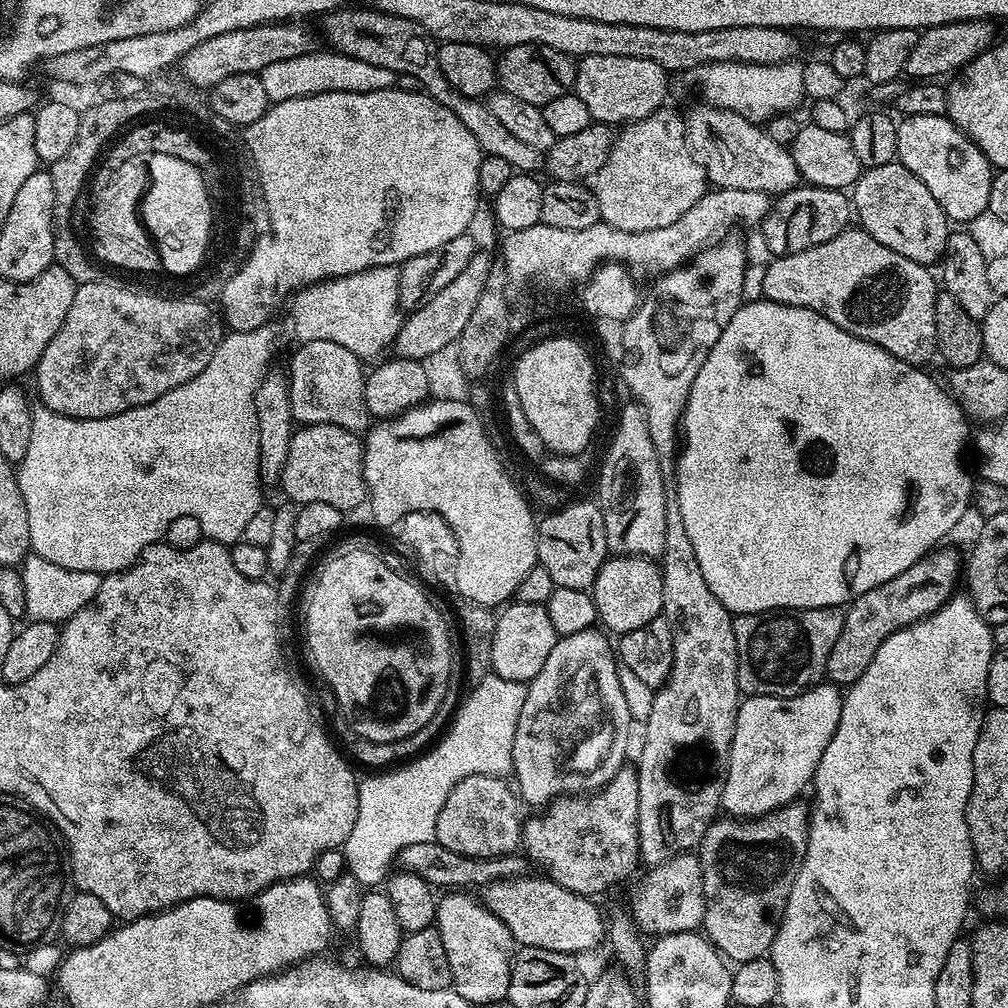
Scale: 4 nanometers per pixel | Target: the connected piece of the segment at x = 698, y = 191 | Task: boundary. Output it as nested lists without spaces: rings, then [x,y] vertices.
[[[665,106],[615,133],[610,156],[594,178],[594,191],[603,223],[618,230],[658,230],[678,222],[709,187],[704,168],[688,149],[686,120]]]

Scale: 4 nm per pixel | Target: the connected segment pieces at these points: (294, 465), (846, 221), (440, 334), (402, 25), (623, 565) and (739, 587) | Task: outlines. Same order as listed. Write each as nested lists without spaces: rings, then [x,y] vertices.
[[[305,424],[297,427],[289,442],[289,453],[278,484],[280,488],[284,487],[284,492],[288,495],[285,497],[297,506],[310,502],[327,502],[342,513],[351,513],[351,508],[368,500],[368,483],[364,477],[364,440],[357,433],[333,424]]]
[[[797,186],[775,197],[764,223],[759,225],[758,232],[764,235],[764,244],[772,251],[771,255],[778,257],[798,254],[810,246],[830,242],[830,238],[842,234],[853,220],[854,205],[847,191],[839,188]]]
[[[478,250],[474,258],[466,262],[462,274],[458,274],[458,278],[450,282],[450,286],[445,286],[438,294],[434,294],[434,298],[430,298],[430,302],[426,302],[421,308],[411,309],[407,313],[408,316],[403,317],[391,351],[401,360],[422,361],[427,355],[438,354],[444,347],[458,340],[466,328],[474,306],[477,305],[478,298],[481,297],[482,290],[485,289],[493,257],[492,252]]]
[[[373,7],[337,8],[323,17],[324,30],[332,42],[331,47],[343,56],[358,58],[370,62],[372,66],[386,66],[386,70],[400,74],[414,74],[422,82],[422,89],[427,95],[436,99],[446,110],[453,112],[456,104],[464,104],[464,96],[446,82],[442,66],[438,66],[438,44],[433,36],[422,26],[391,12],[377,11]]]
[[[613,555],[598,570],[590,591],[599,623],[604,623],[603,627],[609,633],[616,632],[617,637],[626,635],[630,630],[639,630],[646,626],[646,622],[661,619],[664,611],[660,565],[646,556]]]
[[[757,298],[749,302],[741,303],[739,310],[726,322],[718,342],[710,350],[706,362],[702,362],[702,370],[694,378],[690,386],[688,401],[682,413],[682,451],[679,453],[676,462],[676,489],[678,490],[678,506],[682,510],[682,522],[686,526],[686,535],[690,537],[690,543],[694,545],[694,555],[698,558],[698,566],[702,569],[702,578],[706,578],[706,586],[710,586],[714,598],[726,606],[726,610],[733,614],[750,614],[751,612],[770,612],[777,610],[791,610],[793,608],[839,608],[847,605],[853,600],[857,600],[866,590],[874,590],[874,586],[882,586],[882,582],[890,582],[890,578],[898,578],[902,570],[910,570],[914,562],[918,562],[929,552],[937,547],[936,544],[943,536],[948,536],[952,532],[952,527],[964,516],[964,511],[970,508],[974,500],[974,479],[968,473],[968,468],[964,465],[964,443],[968,440],[968,424],[966,412],[963,407],[950,395],[949,389],[943,383],[941,385],[932,376],[924,373],[923,367],[907,364],[905,360],[894,358],[882,346],[874,342],[866,342],[846,330],[842,326],[834,326],[830,318],[818,314],[814,310],[806,310],[798,306],[784,307],[783,304],[773,300]]]

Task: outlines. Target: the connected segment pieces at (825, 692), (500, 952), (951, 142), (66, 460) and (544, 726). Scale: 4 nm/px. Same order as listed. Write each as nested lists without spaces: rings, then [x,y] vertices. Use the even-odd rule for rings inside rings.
[[[831,682],[812,685],[797,696],[750,696],[740,701],[732,745],[728,751],[728,772],[724,775],[721,809],[732,818],[759,818],[799,801],[800,794],[816,777],[822,753],[830,746],[838,718],[842,714],[844,697],[841,689]]]
[[[452,890],[436,901],[435,927],[442,934],[442,947],[450,962],[452,987],[462,998],[482,1006],[498,1002],[508,995],[514,959],[514,941],[510,930],[479,899],[464,890]]]
[[[947,115],[942,116],[906,116],[897,123],[898,146],[896,147],[896,160],[910,174],[922,178],[926,190],[934,194],[938,206],[948,215],[949,221],[967,222],[978,218],[978,214],[988,211],[990,202],[990,186],[994,175],[993,165],[982,154],[982,150],[960,128],[956,127]]]
[[[265,322],[254,330],[245,332],[229,331],[220,341],[220,348],[214,350],[214,358],[206,362],[206,370],[190,382],[182,382],[182,386],[174,386],[162,398],[150,402],[146,406],[131,408],[125,412],[115,412],[106,418],[90,418],[82,420],[79,416],[63,416],[54,410],[43,406],[33,407],[32,410],[32,433],[30,434],[30,450],[26,450],[26,458],[18,465],[18,479],[22,498],[26,502],[26,514],[30,522],[30,548],[35,555],[46,558],[46,562],[54,562],[58,566],[66,566],[66,570],[90,570],[107,574],[110,572],[121,572],[123,568],[129,568],[132,563],[151,544],[161,543],[167,537],[170,522],[174,518],[189,516],[198,518],[205,537],[217,540],[219,544],[231,546],[243,537],[246,530],[246,522],[254,518],[254,514],[262,506],[260,490],[262,483],[259,474],[259,428],[258,416],[255,414],[255,392],[262,377],[269,371],[268,362],[276,352],[279,344],[293,343],[294,333],[291,323],[272,324]]]
[[[589,630],[559,637],[554,650],[550,650],[549,656],[546,657],[546,666],[542,666],[542,670],[538,670],[535,678],[527,683],[526,702],[522,702],[522,710],[518,714],[518,730],[514,730],[514,754],[512,755],[512,772],[514,777],[516,776],[514,784],[518,789],[521,801],[525,805],[540,804],[539,806],[548,806],[557,798],[573,794],[591,794],[609,784],[618,767],[616,759],[620,756],[620,743],[628,736],[630,717],[626,706],[626,694],[622,694],[622,682],[618,682],[618,660],[614,655],[613,645],[612,648],[608,645],[607,638],[609,639],[609,637],[603,631],[600,631],[601,633],[596,631]]]

